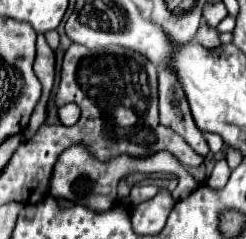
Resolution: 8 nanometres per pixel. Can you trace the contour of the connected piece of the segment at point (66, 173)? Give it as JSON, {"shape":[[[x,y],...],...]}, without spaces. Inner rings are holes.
{"shape":[[[70,146],[68,150],[64,150],[58,158],[58,164],[54,166],[54,176],[50,182],[50,194],[58,196],[58,198],[66,198],[74,204],[86,206],[94,212],[104,212],[108,210],[112,204],[118,202],[116,198],[116,186],[118,180],[128,174],[128,172],[164,172],[168,166],[168,173],[176,175],[179,180],[178,185],[172,192],[172,197],[175,201],[188,197],[196,186],[194,178],[187,174],[187,170],[181,166],[180,162],[174,156],[170,156],[170,152],[163,150],[160,154],[154,154],[152,158],[146,160],[138,160],[138,158],[112,158],[110,162],[100,162],[96,158],[92,158],[88,154],[88,150],[84,150],[82,146]],[[185,180],[185,184],[182,184]]]}

